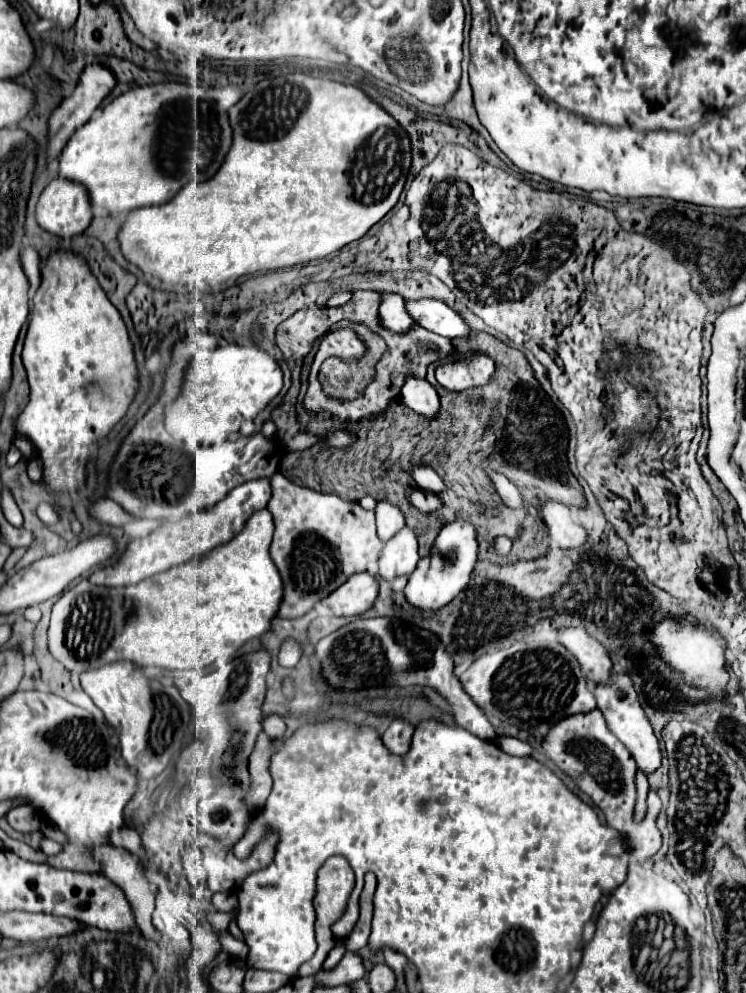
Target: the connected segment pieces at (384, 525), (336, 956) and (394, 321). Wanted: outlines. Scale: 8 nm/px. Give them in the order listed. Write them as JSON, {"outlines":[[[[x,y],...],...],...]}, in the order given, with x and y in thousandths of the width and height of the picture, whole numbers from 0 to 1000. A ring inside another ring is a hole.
{"outlines":[[[[509,505],[504,511],[504,529],[507,541],[517,547],[520,541],[528,541],[531,535],[539,535],[544,531],[544,521],[531,509]]],[[[450,952],[450,954],[440,960],[440,964],[437,964],[437,968],[434,968],[434,976],[437,976],[437,978],[445,978],[445,976],[458,968],[461,962],[464,962],[464,954],[461,954],[461,952]]],[[[515,295],[512,307],[509,307],[509,321],[515,327],[523,327],[520,331],[542,335],[552,327],[552,319],[547,317],[542,309],[542,301],[534,295]]]]}

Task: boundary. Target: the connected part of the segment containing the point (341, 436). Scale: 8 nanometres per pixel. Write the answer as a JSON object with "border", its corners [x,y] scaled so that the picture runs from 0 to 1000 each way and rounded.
{"border":[[[450,434],[448,438],[440,440],[440,446],[445,450],[464,450],[466,446],[472,446],[472,438],[469,436],[461,436],[461,434]]]}

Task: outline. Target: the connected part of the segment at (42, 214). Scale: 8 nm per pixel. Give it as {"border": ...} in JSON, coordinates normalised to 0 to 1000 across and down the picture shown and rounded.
{"border":[[[72,180],[56,192],[48,204],[51,227],[75,239],[102,239],[115,233],[123,223],[123,210],[107,186],[91,186],[86,180]]]}

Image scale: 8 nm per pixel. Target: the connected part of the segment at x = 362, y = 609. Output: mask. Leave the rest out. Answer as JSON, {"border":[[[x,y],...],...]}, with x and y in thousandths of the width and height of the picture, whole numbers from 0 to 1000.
{"border":[[[475,577],[466,581],[461,589],[445,595],[440,601],[432,603],[432,609],[442,613],[450,621],[464,619],[485,619],[491,617],[507,601],[507,585],[493,577]]]}

